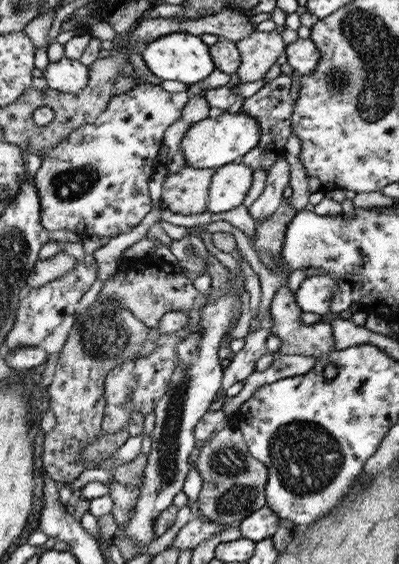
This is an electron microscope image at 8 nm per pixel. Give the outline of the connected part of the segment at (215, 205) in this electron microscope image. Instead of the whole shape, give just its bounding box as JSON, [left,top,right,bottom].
[209,161,253,213]

